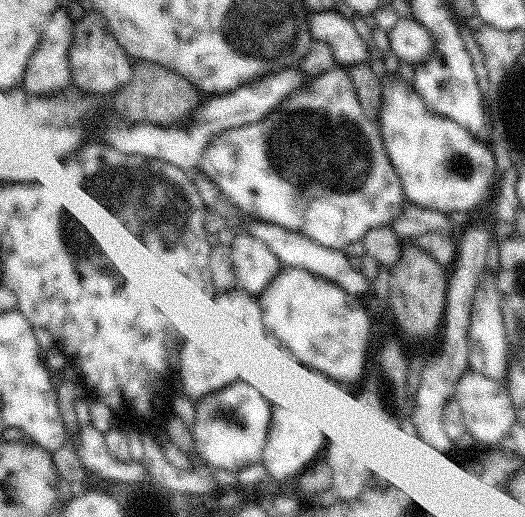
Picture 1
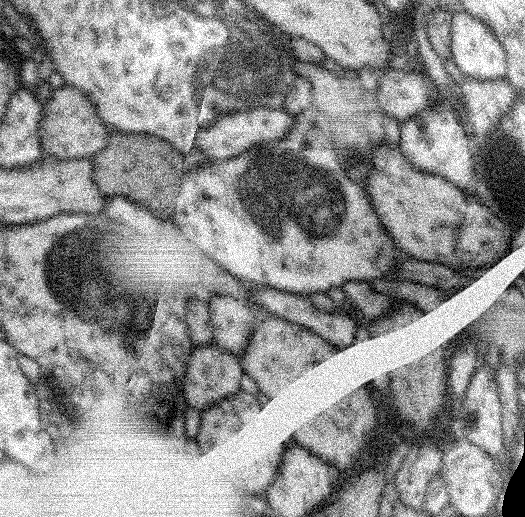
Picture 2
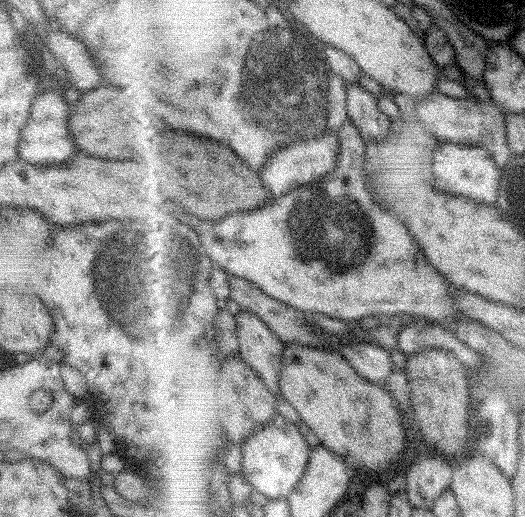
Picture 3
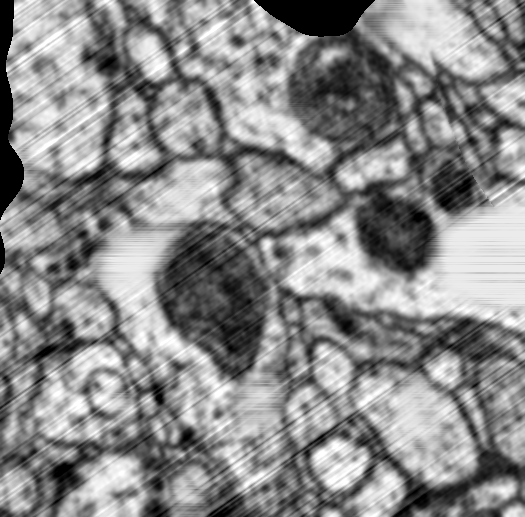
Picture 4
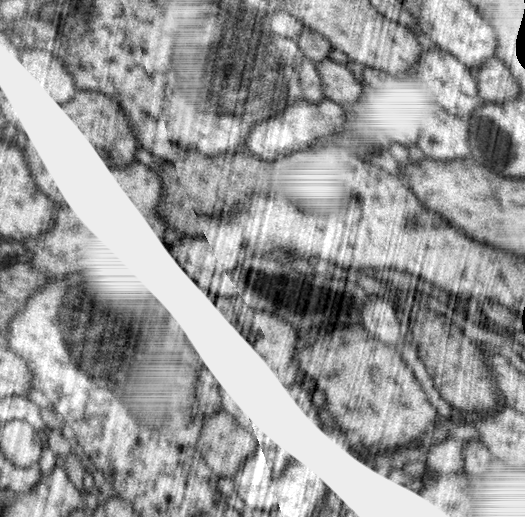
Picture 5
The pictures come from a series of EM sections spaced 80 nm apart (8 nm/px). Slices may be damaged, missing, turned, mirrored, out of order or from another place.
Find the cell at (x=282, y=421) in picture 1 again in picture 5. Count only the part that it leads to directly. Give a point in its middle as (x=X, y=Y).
(x=295, y=496)

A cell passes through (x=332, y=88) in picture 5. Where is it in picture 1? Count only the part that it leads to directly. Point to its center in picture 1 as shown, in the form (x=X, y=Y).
(x=349, y=47)

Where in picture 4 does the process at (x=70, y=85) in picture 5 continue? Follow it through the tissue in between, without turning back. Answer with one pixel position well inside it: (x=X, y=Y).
(x=147, y=48)

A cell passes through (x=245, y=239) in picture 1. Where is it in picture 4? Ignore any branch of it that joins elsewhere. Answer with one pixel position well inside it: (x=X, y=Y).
(x=334, y=371)

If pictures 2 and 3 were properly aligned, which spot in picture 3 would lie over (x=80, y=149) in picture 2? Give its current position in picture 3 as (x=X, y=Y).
(x=112, y=150)

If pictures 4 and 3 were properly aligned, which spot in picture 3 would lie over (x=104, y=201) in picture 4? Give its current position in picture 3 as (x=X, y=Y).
(x=29, y=198)

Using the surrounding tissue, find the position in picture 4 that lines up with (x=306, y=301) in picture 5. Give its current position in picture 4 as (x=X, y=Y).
(x=374, y=347)

